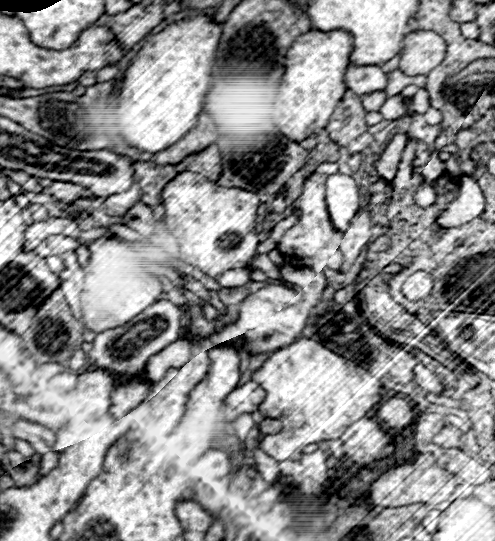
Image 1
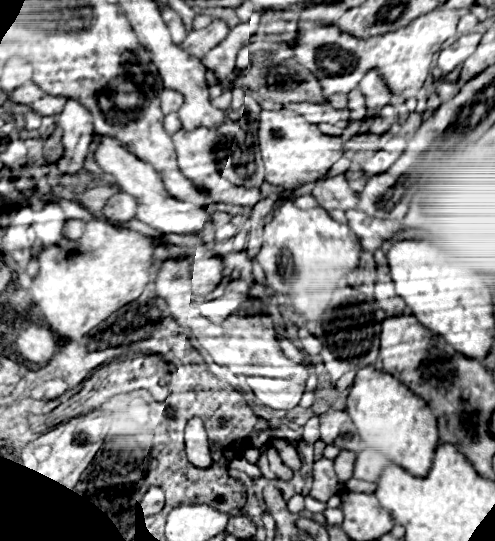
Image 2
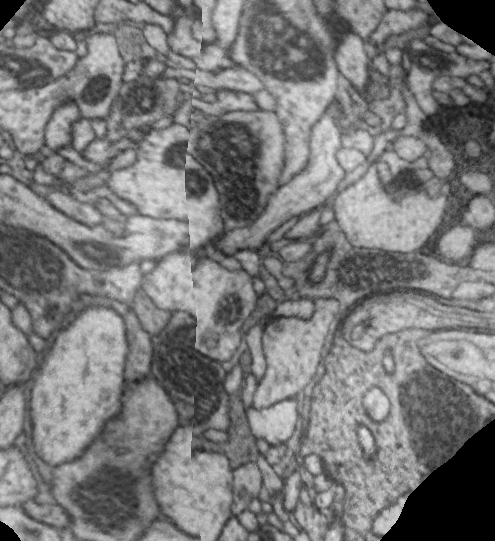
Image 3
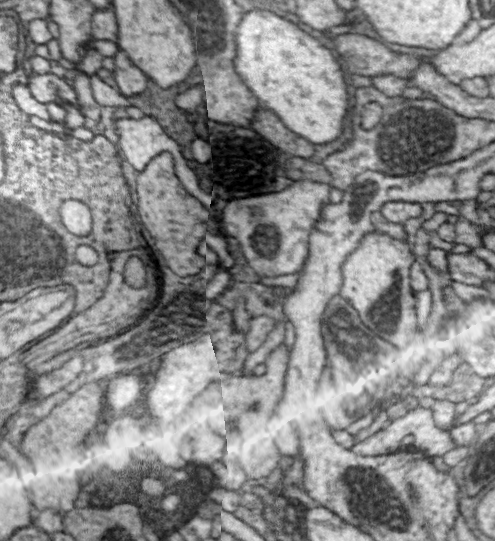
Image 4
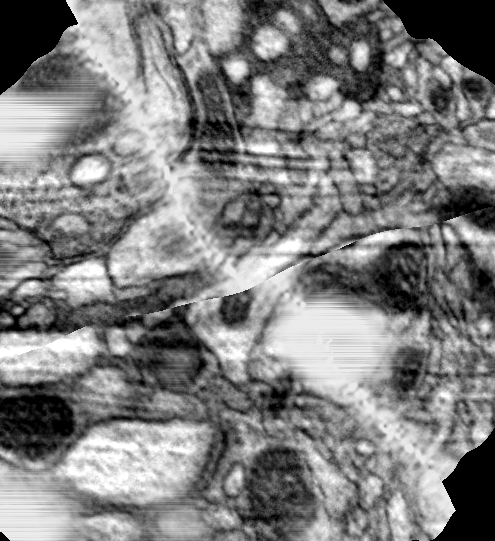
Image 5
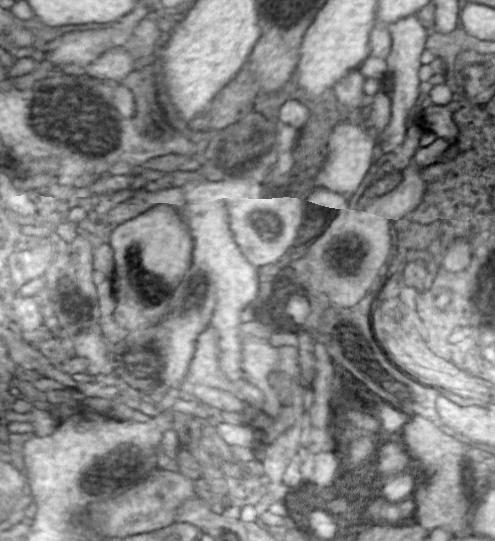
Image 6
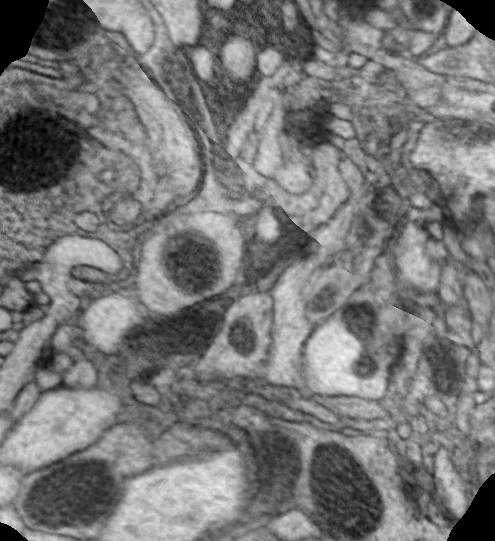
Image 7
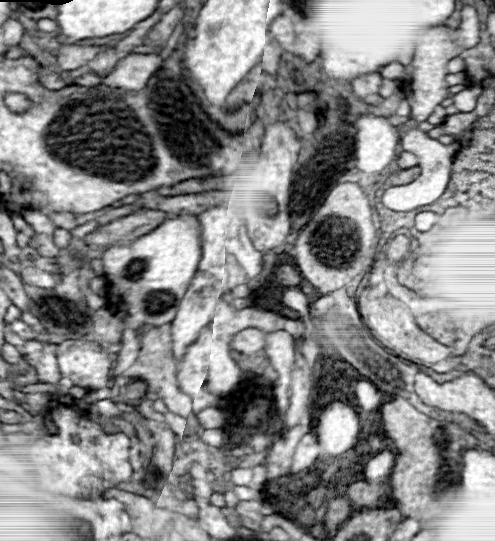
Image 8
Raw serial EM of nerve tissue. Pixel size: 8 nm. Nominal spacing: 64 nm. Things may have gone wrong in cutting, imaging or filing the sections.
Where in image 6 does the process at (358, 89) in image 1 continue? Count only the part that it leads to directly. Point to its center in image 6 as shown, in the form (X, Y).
(381, 43)

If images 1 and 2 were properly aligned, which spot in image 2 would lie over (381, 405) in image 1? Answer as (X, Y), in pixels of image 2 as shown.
(46, 338)

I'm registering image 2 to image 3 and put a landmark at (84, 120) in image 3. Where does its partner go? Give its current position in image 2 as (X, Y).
(354, 80)

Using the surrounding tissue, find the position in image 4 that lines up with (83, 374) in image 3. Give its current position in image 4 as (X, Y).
(305, 91)

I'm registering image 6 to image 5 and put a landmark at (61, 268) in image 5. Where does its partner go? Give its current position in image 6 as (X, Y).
(372, 159)

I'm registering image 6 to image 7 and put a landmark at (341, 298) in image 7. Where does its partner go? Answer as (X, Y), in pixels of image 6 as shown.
(182, 294)

